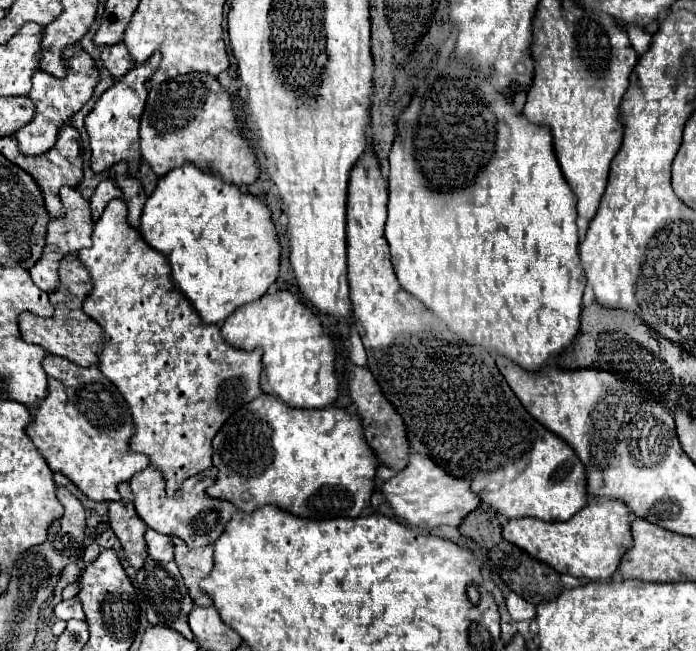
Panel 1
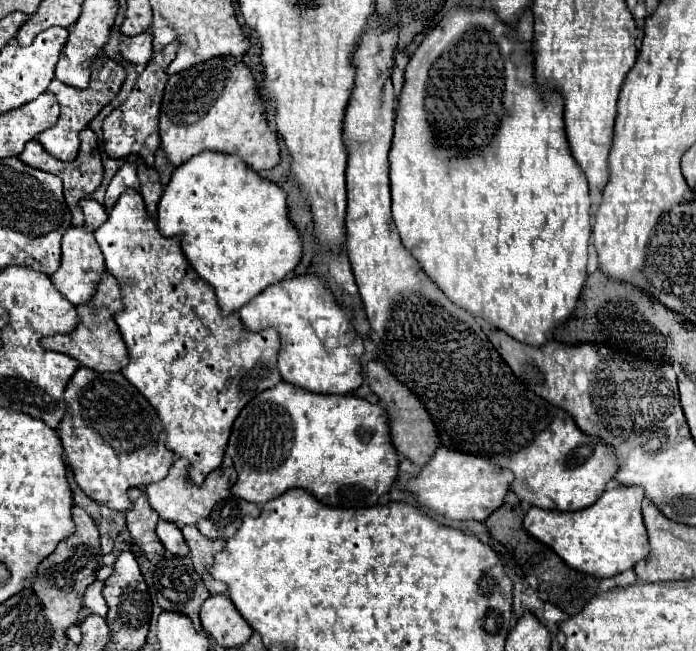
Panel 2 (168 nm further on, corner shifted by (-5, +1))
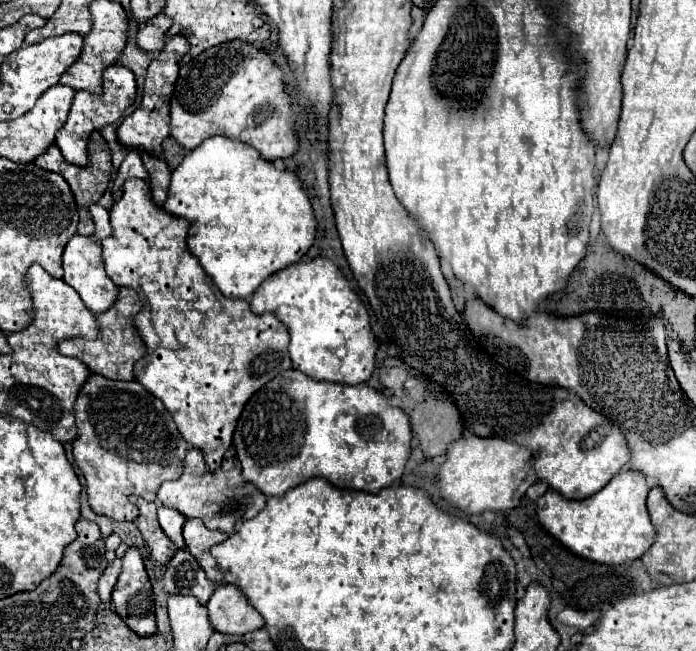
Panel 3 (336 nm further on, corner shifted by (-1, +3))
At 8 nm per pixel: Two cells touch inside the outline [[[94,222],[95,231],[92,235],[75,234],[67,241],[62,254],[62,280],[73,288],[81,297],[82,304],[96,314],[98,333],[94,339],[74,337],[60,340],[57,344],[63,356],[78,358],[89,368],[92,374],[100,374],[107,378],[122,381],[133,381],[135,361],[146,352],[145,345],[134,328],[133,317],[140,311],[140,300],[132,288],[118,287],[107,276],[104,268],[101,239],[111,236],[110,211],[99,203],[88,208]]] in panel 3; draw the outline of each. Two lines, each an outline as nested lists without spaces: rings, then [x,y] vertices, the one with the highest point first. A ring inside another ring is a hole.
[[[99,203],[91,204],[88,210],[92,216],[95,231],[89,236],[75,234],[67,241],[62,254],[62,268],[64,270],[62,280],[81,297],[82,304],[85,304],[89,311],[97,315],[113,305],[113,301],[117,297],[118,286],[106,274],[101,248],[101,239],[111,236],[112,233],[110,211],[104,206],[100,206]]]
[[[118,287],[117,297],[109,309],[96,315],[98,333],[94,339],[74,337],[60,340],[57,344],[63,356],[78,358],[89,368],[92,374],[100,374],[107,378],[122,381],[133,381],[135,361],[146,352],[145,345],[134,328],[133,317],[140,311],[140,300],[132,288]]]

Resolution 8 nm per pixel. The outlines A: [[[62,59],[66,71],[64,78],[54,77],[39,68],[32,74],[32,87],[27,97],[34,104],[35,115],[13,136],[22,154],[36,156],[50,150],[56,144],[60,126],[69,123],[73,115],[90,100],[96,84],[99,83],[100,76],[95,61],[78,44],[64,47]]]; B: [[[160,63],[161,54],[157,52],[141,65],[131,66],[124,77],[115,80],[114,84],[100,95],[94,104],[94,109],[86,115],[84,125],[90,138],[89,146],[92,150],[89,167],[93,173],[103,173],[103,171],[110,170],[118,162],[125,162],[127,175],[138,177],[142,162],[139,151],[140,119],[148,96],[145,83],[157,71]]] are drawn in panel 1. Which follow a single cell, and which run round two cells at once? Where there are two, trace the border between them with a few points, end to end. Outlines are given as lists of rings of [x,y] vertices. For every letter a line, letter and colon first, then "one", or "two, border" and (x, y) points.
A: one
B: one

